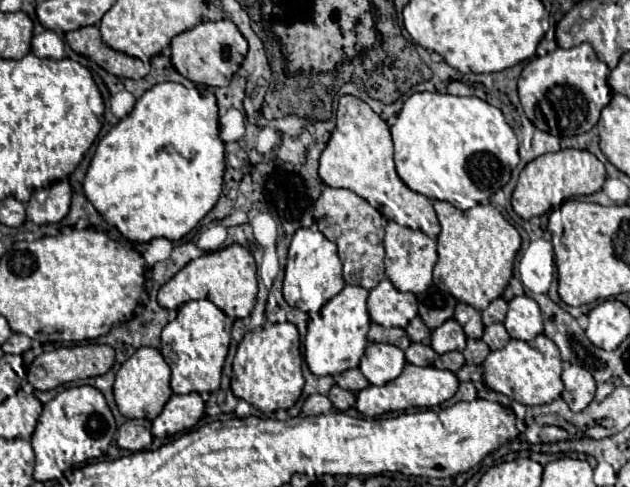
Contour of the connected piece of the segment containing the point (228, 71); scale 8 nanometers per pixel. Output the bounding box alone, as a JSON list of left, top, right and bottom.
[171,19,248,87]

